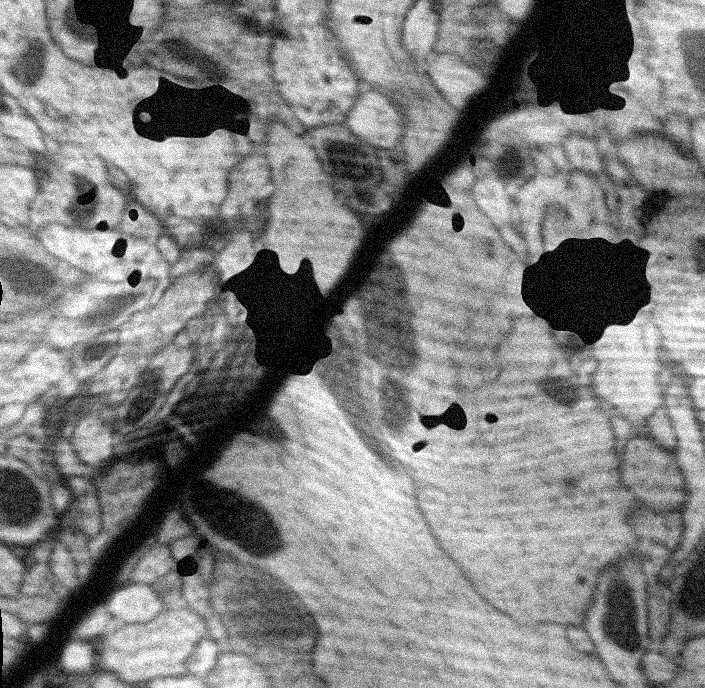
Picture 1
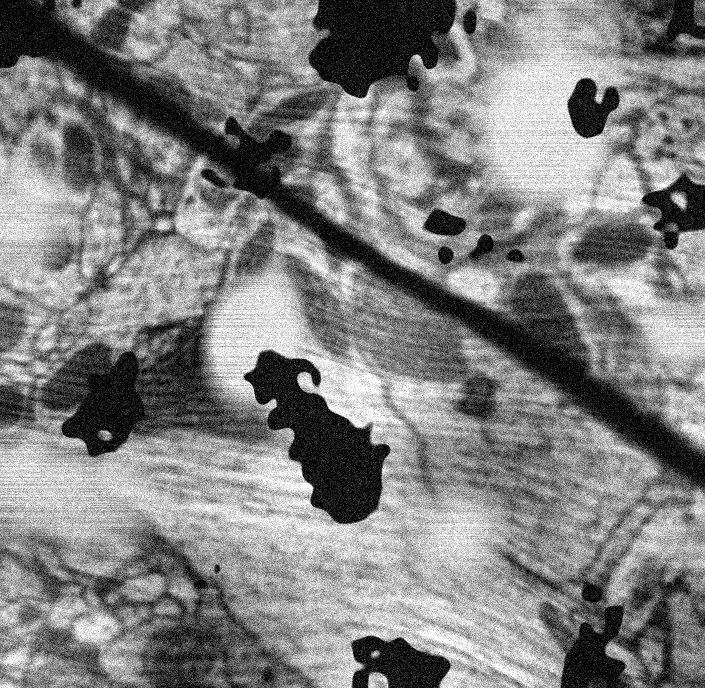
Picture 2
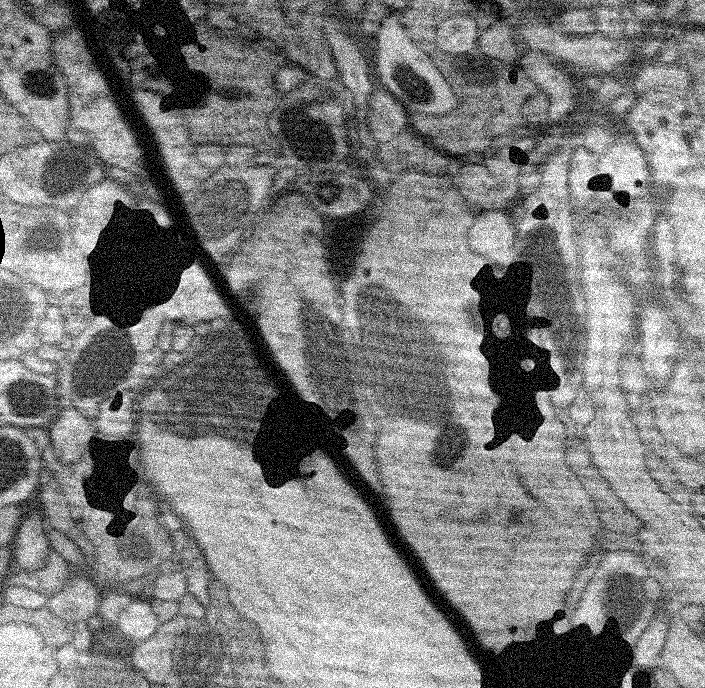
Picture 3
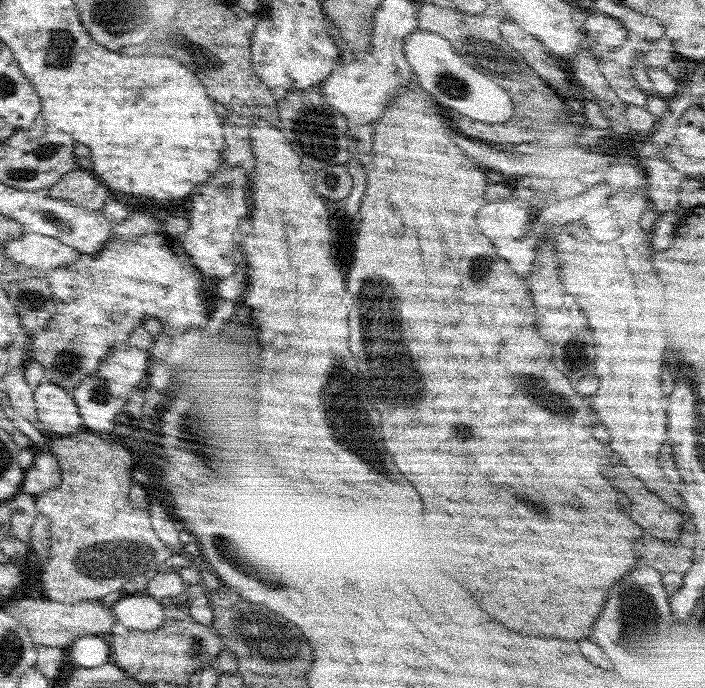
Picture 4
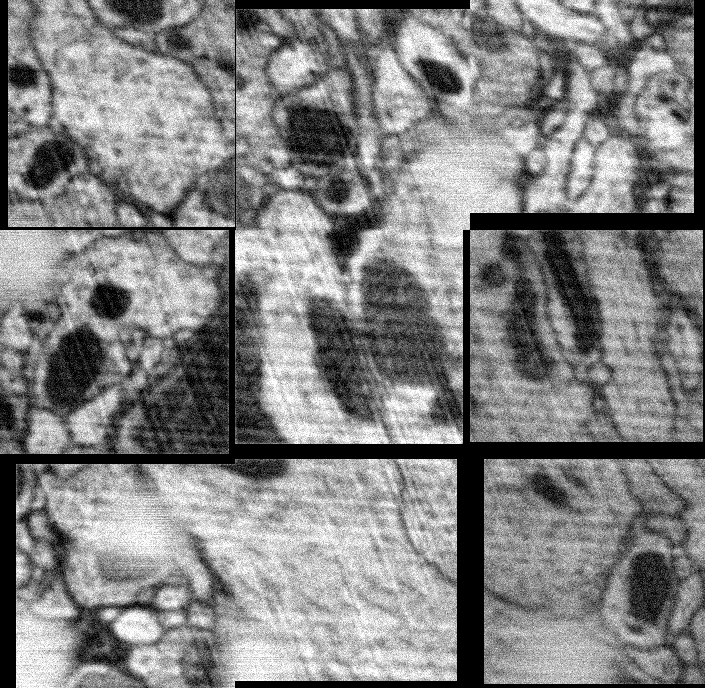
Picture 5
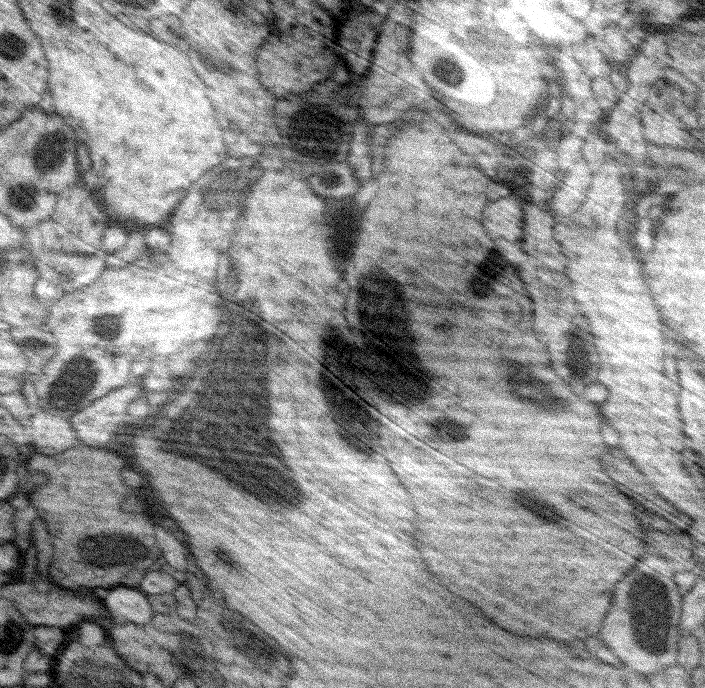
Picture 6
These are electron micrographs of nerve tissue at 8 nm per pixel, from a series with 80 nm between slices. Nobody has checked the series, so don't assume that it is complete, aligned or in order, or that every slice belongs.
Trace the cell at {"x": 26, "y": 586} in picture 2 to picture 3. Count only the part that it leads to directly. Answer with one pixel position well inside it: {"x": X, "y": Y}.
{"x": 54, "y": 578}

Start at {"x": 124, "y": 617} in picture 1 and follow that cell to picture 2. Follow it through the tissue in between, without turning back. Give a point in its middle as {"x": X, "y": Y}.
{"x": 98, "y": 629}

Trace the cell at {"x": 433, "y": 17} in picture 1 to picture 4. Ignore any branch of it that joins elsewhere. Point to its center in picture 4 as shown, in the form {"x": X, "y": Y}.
{"x": 361, "y": 92}

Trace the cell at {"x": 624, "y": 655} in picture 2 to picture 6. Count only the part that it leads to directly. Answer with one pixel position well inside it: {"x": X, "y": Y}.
{"x": 675, "y": 682}

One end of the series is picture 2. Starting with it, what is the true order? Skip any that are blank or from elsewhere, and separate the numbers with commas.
2, 3, 5, 6, 4, 1

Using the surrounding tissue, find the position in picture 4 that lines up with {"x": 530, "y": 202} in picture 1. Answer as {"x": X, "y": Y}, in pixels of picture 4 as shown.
{"x": 546, "y": 221}

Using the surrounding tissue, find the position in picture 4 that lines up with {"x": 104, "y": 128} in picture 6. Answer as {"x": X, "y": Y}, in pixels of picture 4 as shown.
{"x": 102, "y": 137}

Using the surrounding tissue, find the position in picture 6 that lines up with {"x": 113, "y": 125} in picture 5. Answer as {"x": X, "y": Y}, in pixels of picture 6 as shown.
{"x": 108, "y": 114}

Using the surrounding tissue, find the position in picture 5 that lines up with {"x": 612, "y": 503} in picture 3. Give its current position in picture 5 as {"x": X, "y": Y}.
{"x": 649, "y": 475}

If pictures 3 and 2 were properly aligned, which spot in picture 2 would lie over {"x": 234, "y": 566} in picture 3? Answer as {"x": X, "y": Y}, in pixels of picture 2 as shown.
{"x": 228, "y": 562}

